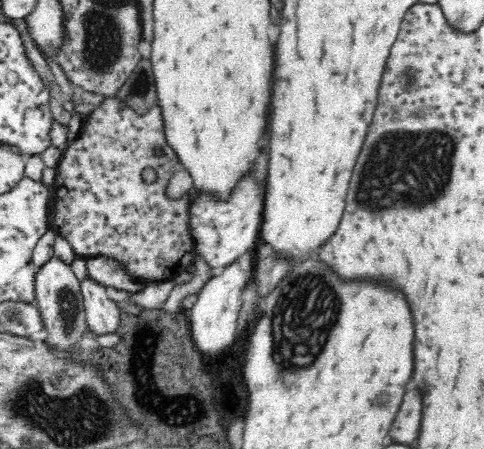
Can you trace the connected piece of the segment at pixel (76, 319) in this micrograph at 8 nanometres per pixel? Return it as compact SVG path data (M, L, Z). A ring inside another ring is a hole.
M56 253L51 255L43 265L37 267L35 293L35 303L38 304L48 330L48 338L44 341L62 352L70 350L74 344L80 342L87 329L81 281L70 263Z

